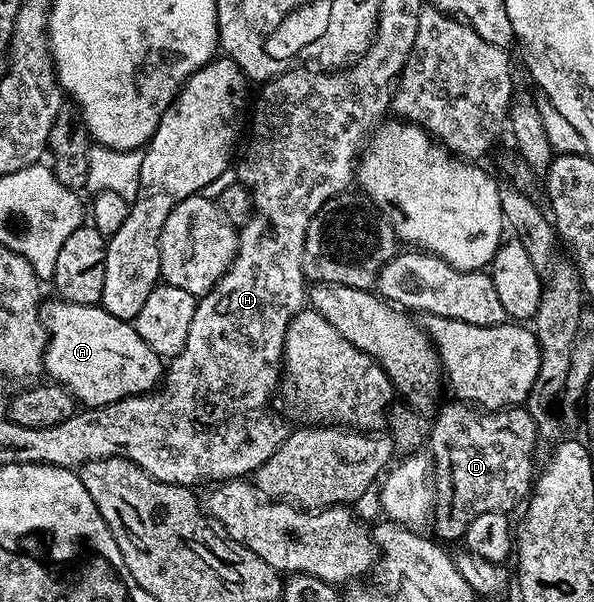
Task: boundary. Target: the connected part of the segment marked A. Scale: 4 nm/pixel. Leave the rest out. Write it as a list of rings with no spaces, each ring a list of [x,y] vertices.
[[[53,299],[40,306],[48,333],[43,369],[56,384],[70,390],[82,406],[103,408],[121,398],[144,396],[164,380],[164,358],[141,339],[132,322],[105,311],[101,305]]]

